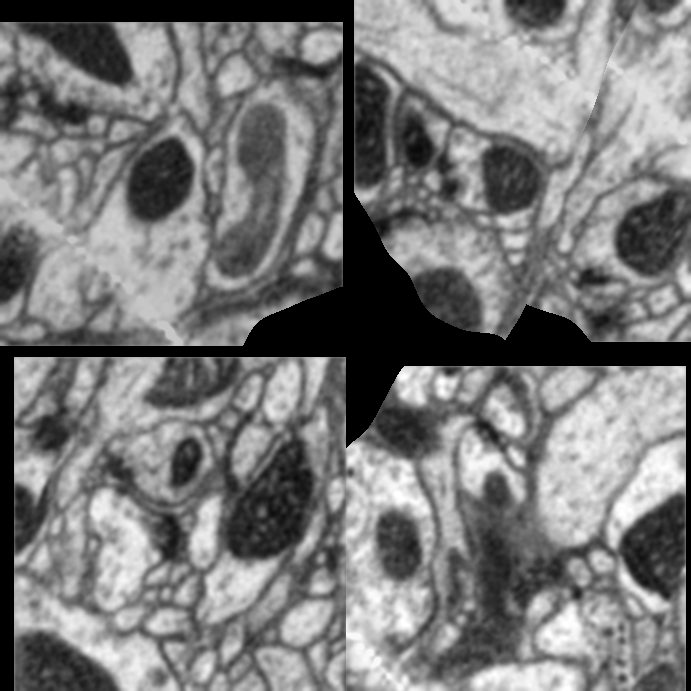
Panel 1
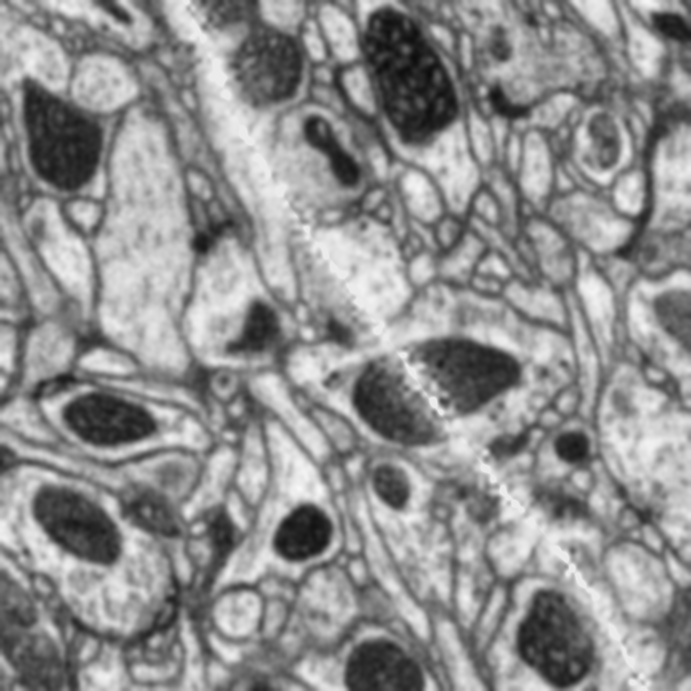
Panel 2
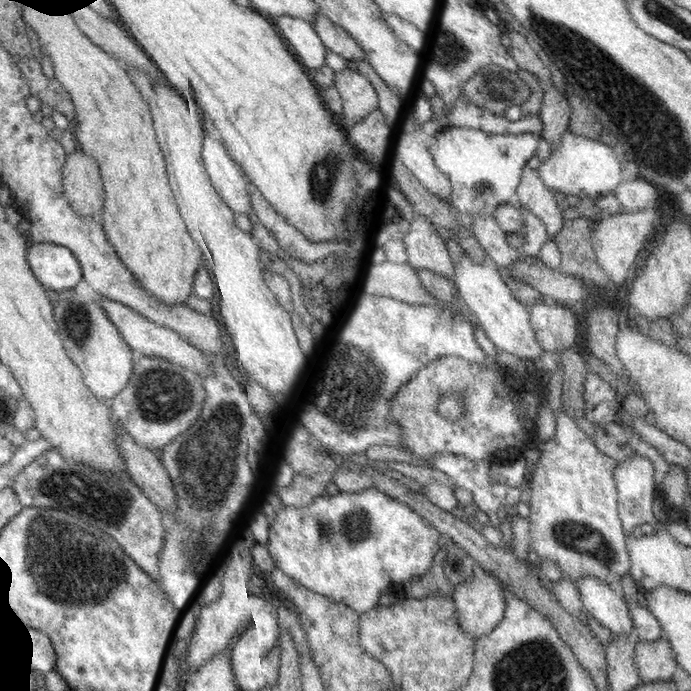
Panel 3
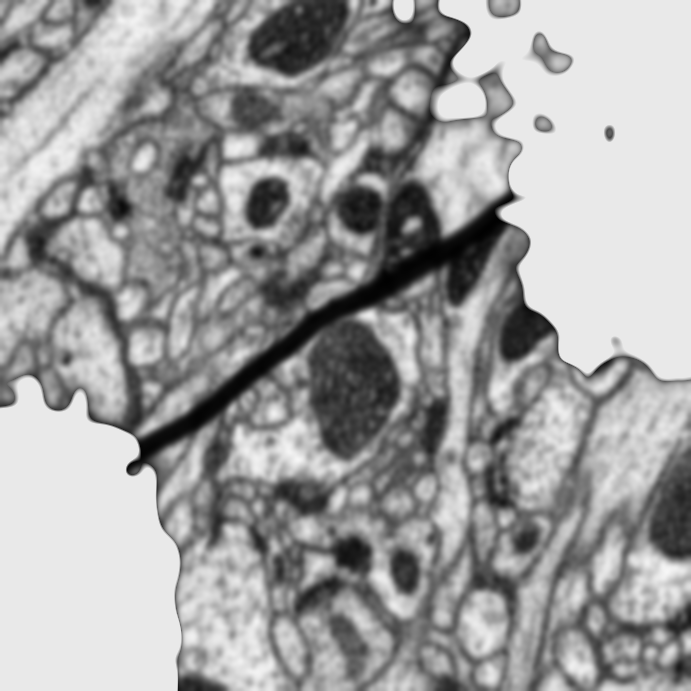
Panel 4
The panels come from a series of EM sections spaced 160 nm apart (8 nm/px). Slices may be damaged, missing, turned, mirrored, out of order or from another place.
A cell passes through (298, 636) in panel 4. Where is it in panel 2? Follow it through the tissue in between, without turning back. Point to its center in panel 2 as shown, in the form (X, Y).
(508, 549)

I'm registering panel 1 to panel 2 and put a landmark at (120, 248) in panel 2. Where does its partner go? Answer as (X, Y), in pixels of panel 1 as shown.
(635, 392)

